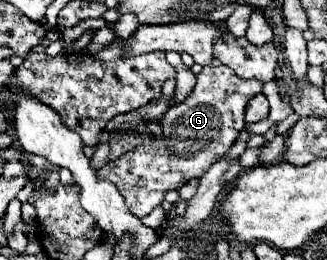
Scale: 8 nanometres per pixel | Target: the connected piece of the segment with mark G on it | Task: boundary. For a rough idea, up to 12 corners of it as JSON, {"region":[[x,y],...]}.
{"region":[[205,66],[151,138],[99,176],[137,218],[245,128],[253,90]]}

